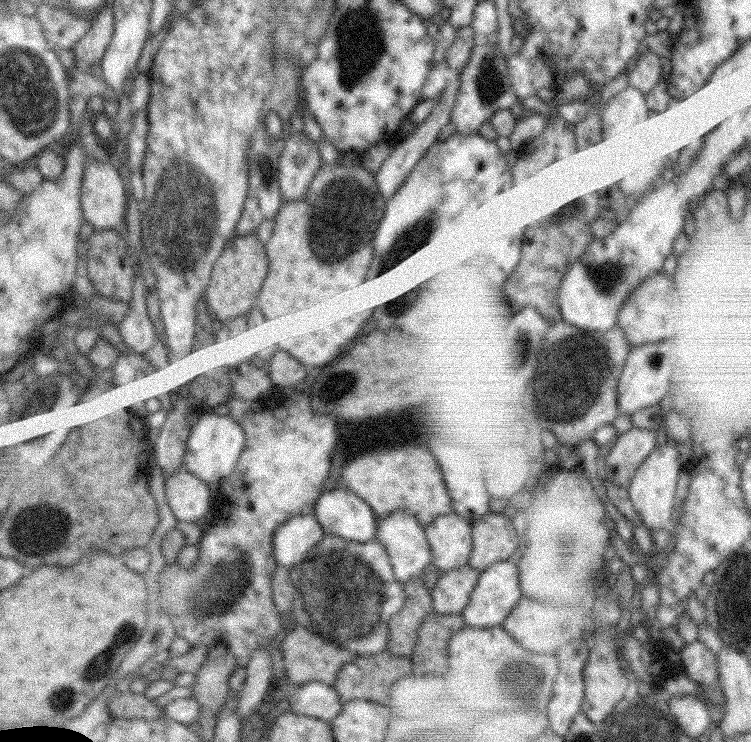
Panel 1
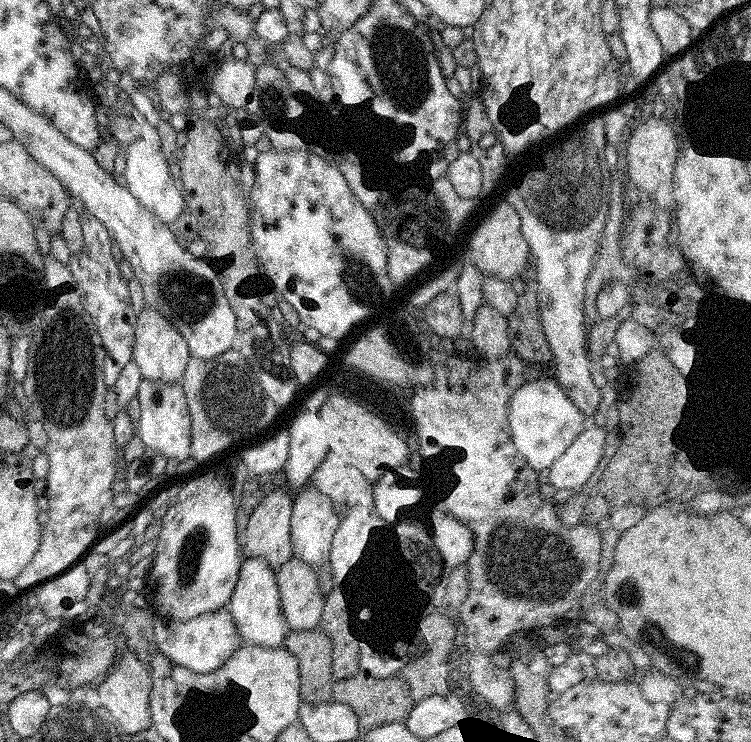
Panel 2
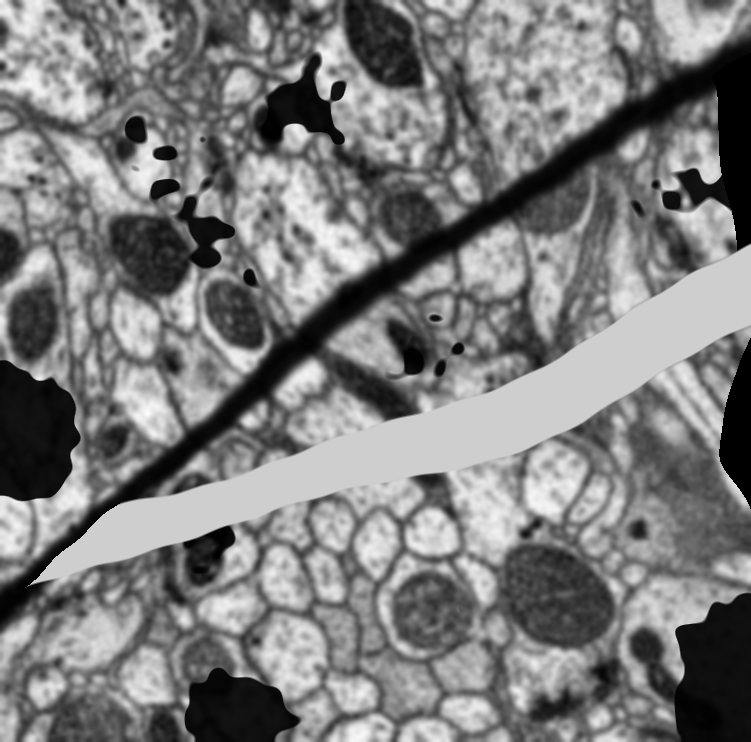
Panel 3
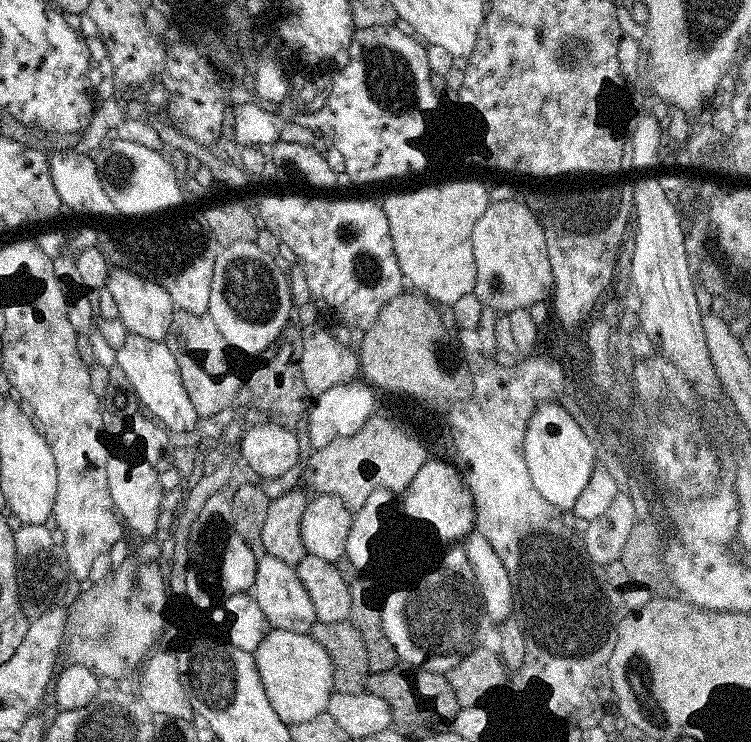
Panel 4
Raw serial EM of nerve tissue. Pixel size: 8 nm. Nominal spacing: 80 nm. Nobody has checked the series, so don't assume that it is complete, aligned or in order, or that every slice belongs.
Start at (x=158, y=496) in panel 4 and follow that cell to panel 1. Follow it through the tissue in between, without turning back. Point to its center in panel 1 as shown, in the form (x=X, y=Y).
(x=652, y=489)

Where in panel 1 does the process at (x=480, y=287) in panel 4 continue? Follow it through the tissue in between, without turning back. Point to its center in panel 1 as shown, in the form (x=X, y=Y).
(x=232, y=290)

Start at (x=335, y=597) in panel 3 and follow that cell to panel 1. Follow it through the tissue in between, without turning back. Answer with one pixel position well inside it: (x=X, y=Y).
(x=453, y=589)

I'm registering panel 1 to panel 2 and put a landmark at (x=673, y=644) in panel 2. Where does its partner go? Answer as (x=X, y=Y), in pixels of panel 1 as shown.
(x=73, y=684)

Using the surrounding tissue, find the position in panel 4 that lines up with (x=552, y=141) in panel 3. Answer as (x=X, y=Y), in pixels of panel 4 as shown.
(x=542, y=155)

